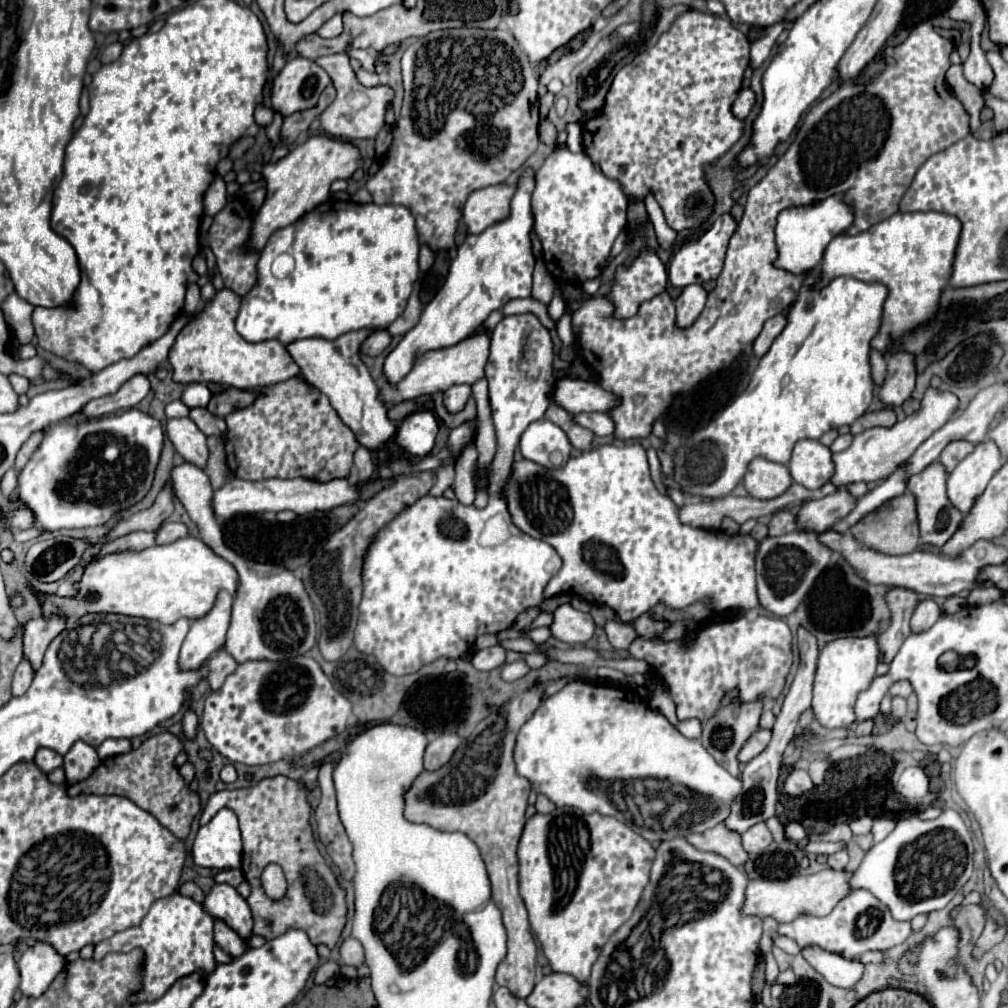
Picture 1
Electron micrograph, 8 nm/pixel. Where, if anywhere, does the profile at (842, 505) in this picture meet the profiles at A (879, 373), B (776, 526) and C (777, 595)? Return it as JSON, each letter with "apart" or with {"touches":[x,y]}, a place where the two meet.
{"A":"apart","B":{"touches":[795,521]},"C":{"touches":[809,531]}}

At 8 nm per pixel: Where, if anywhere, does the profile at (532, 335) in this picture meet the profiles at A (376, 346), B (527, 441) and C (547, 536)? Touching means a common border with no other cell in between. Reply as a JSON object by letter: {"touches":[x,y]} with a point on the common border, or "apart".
{"A":"apart","B":{"touches":[524,430]},"C":{"touches":[508,472]}}

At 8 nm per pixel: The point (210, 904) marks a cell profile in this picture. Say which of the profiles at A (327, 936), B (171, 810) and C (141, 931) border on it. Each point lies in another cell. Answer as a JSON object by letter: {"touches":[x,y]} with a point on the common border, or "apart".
{"A":{"touches":[251,915]},"B":"apart","C":{"touches":[206,911]}}

